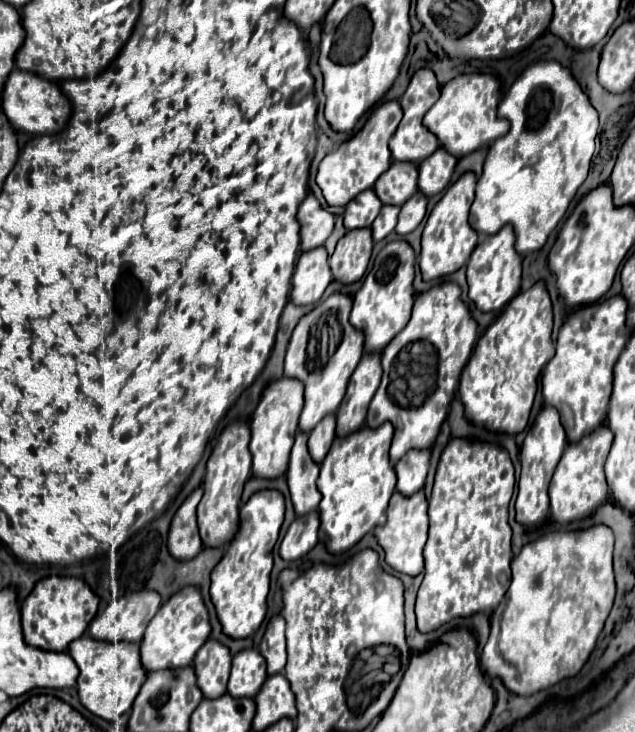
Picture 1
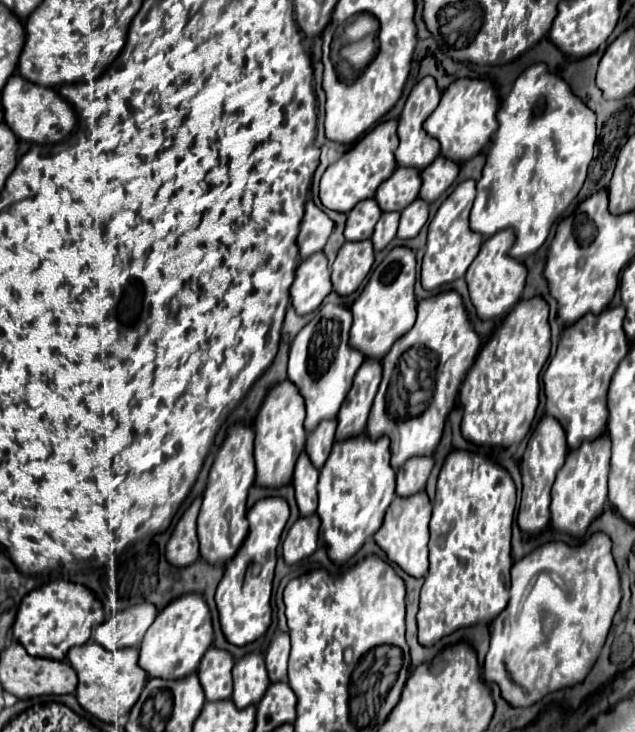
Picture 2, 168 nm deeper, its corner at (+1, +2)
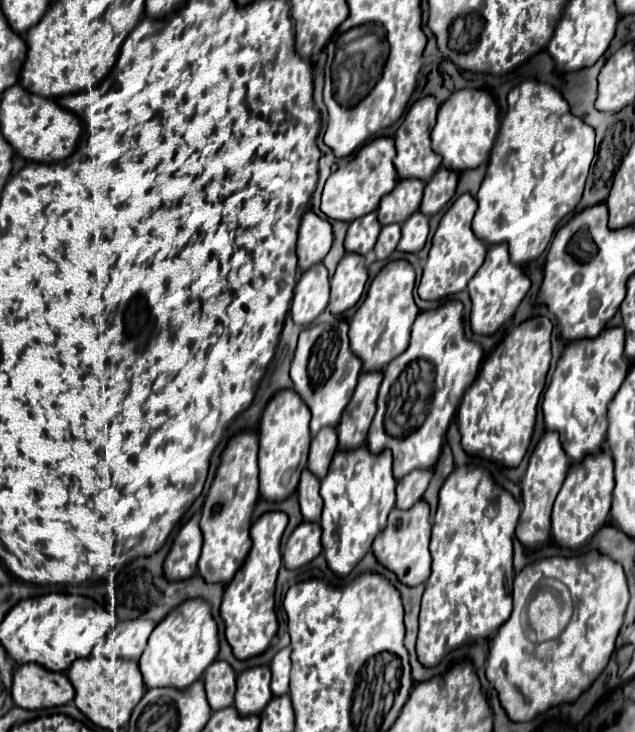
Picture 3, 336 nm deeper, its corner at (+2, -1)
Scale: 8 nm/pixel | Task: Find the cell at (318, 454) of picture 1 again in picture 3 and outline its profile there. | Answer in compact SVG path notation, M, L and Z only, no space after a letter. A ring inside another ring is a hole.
M321 428L321 432L311 442L309 464L307 468L321 480L327 474L329 462L337 450L337 430L335 428Z

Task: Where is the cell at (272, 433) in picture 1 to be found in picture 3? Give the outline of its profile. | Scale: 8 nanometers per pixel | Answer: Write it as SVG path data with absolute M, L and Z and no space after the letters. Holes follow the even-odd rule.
M279 390L263 410L259 422L259 492L261 498L279 502L297 490L299 474L309 454L311 412L295 390Z

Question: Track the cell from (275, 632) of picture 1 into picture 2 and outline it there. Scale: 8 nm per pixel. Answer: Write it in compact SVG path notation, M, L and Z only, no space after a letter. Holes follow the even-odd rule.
M280 633L266 651L266 667L268 667L272 683L286 681L288 653L290 653L290 637L288 633Z

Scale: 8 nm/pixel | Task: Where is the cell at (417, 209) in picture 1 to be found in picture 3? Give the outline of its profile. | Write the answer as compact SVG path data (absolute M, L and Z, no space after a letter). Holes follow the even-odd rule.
M415 212L401 226L401 240L399 240L397 250L417 254L423 248L427 234L429 234L429 218L421 212Z

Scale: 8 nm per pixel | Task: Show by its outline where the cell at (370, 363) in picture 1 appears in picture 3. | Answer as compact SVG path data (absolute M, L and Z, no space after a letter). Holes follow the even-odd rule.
M361 372L359 384L337 426L339 450L353 450L365 444L369 424L375 416L375 398L381 386L381 372Z

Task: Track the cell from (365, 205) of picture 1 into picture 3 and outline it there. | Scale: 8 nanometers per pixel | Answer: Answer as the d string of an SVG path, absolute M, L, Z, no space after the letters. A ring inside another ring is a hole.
M369 212L369 216L361 216L349 224L347 238L345 238L345 250L347 252L357 252L357 254L367 254L379 236L381 224L377 220L377 212Z

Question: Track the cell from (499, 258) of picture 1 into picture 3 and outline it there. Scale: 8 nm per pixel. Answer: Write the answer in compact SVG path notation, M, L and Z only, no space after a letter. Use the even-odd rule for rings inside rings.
M493 244L487 252L483 266L477 270L477 274L469 280L469 286L467 286L471 302L473 302L471 330L475 334L493 334L505 320L509 320L515 314L515 310L517 310L519 302L525 298L529 286L531 286L531 282L525 276L525 272L509 260L509 252L507 252L505 244Z

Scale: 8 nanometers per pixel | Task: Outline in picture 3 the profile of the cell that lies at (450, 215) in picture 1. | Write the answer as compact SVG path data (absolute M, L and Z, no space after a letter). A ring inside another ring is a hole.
M461 194L451 204L451 208L443 214L439 228L433 236L429 258L423 266L423 278L417 290L423 300L439 300L443 296L465 290L467 282L473 278L473 274L483 264L487 246L479 238L475 238L475 234L471 232L471 220L473 220L475 210L477 210L477 200L471 194Z

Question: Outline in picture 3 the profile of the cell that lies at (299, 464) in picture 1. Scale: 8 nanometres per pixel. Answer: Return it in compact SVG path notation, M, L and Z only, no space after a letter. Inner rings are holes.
M301 472L301 480L297 486L297 496L299 496L299 506L305 522L317 522L321 516L323 500L319 496L319 480L309 472Z

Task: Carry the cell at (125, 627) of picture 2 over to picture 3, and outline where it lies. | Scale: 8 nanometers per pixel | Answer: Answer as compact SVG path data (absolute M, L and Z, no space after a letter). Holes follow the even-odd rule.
M147 618L119 622L105 638L103 656L139 660L153 628L155 628L153 620L147 620Z

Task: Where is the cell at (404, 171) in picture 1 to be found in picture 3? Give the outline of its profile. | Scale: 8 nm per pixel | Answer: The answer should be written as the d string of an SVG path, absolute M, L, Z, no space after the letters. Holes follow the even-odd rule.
M399 180L389 196L381 198L377 208L379 222L385 224L403 224L415 210L419 210L425 182L423 180Z

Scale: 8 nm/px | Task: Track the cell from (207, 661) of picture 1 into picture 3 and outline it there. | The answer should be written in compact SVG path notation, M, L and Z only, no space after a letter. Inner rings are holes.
M215 660L213 664L209 664L203 682L205 682L205 692L211 710L221 710L233 704L235 672L227 662Z

